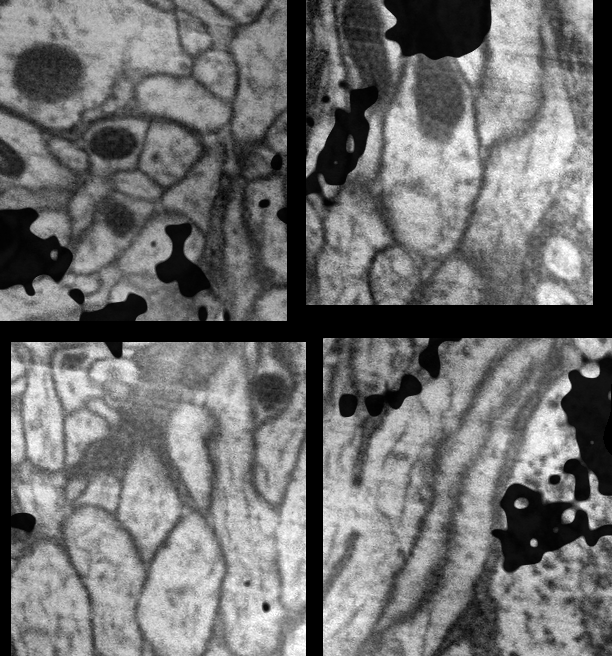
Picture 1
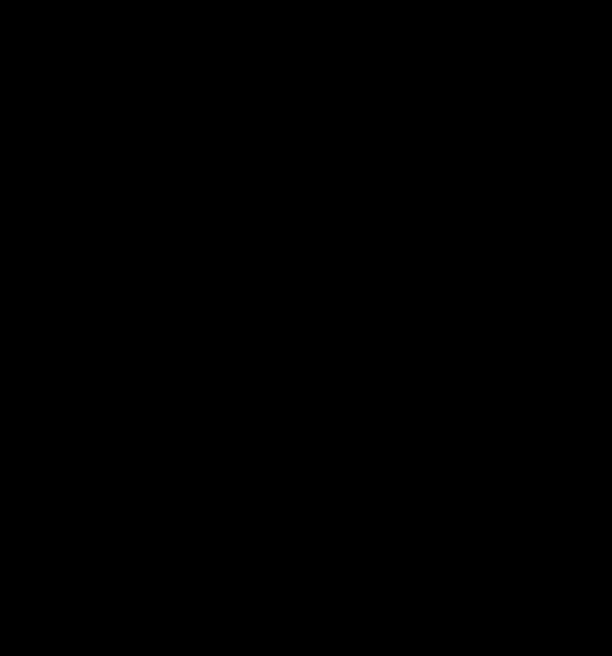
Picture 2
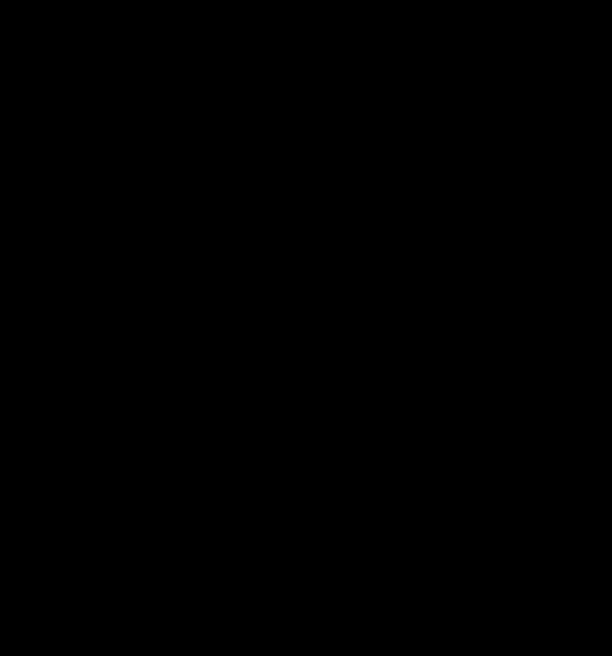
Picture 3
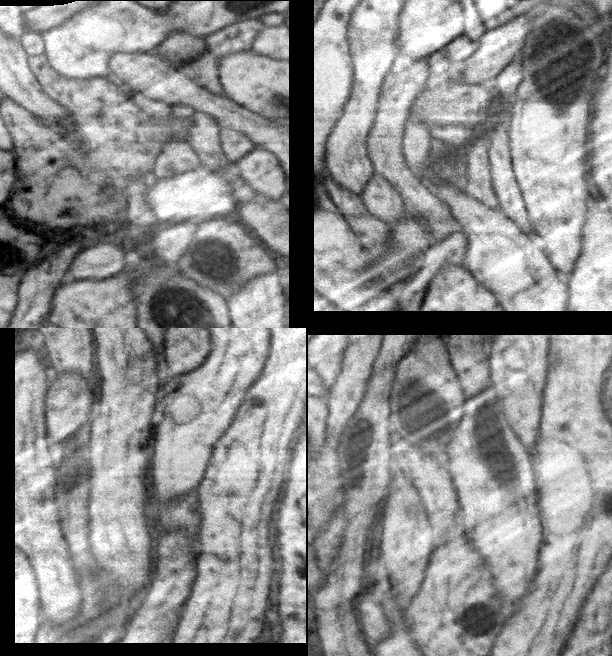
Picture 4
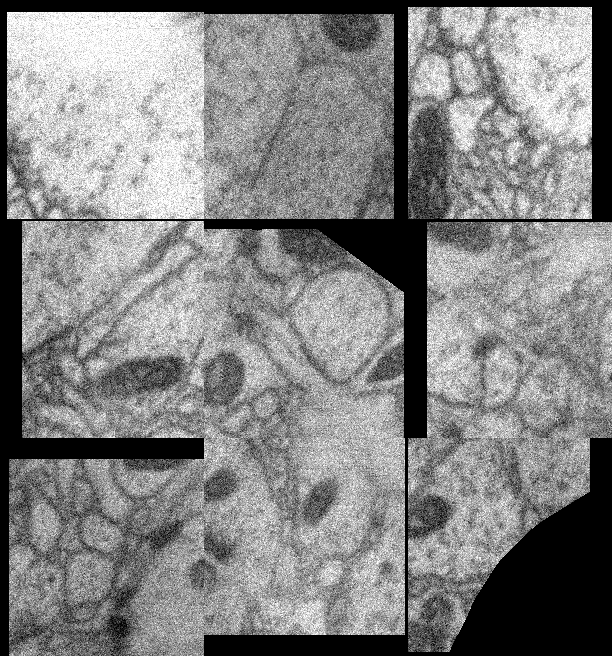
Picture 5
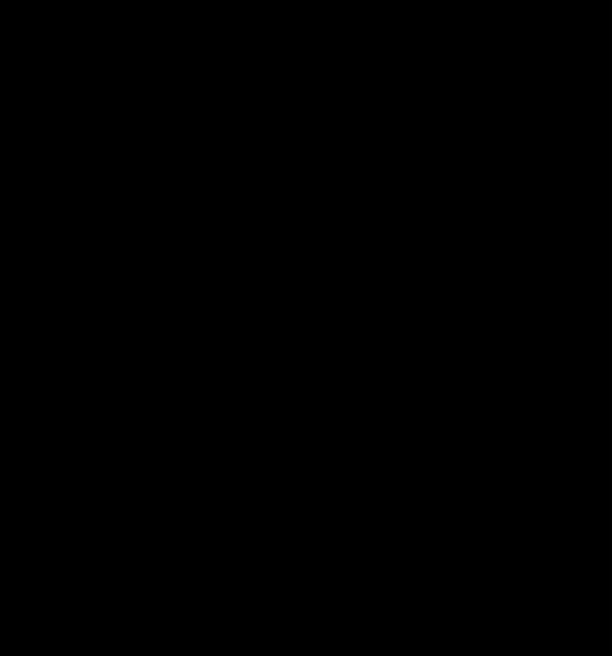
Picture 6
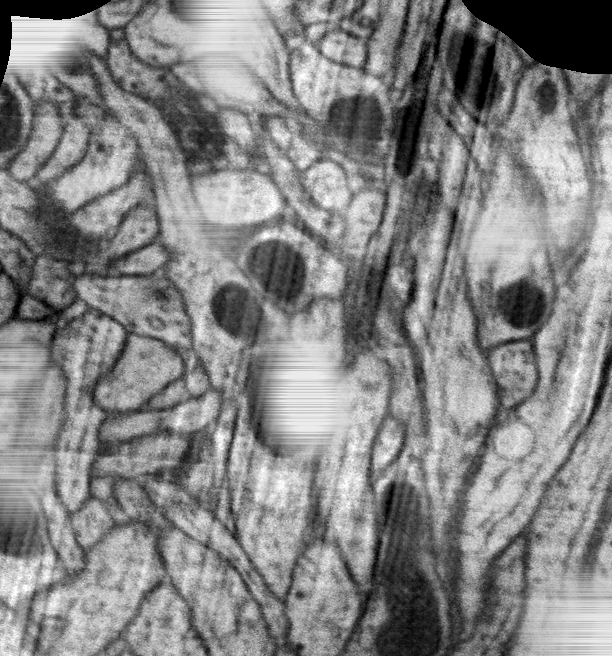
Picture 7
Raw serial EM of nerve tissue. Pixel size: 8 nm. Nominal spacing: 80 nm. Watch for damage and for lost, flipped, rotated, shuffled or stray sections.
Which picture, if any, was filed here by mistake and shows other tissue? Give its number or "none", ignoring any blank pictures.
5

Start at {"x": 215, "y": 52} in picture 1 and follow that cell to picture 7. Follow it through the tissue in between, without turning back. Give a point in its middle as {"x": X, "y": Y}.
{"x": 326, "y": 184}

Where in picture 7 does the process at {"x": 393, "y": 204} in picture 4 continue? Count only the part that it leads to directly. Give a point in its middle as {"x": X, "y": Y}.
{"x": 89, "y": 526}

